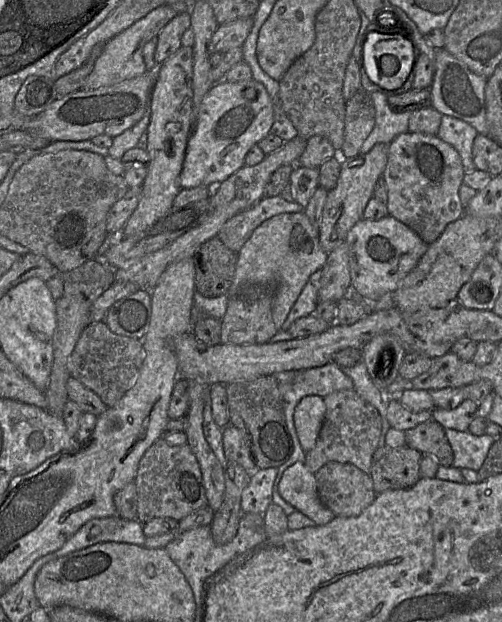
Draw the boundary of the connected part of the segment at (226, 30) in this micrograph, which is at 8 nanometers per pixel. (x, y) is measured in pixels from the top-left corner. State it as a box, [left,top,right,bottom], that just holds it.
[208,18,253,54]

